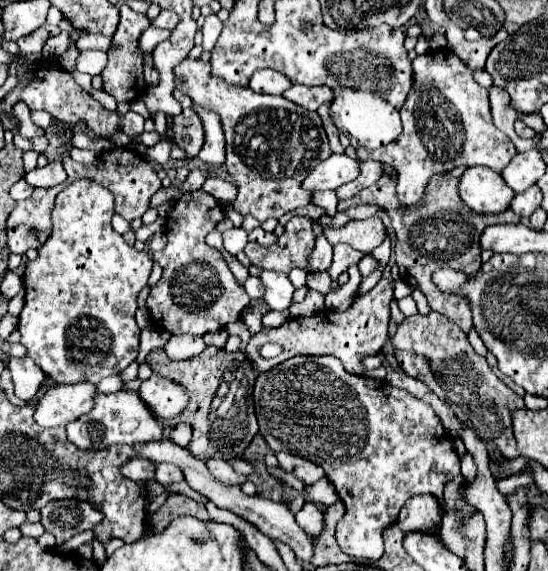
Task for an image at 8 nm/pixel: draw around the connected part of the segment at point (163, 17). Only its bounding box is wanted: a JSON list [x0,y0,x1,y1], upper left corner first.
[152,11,178,29]

